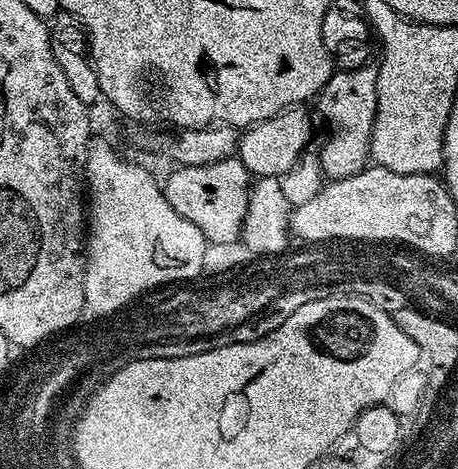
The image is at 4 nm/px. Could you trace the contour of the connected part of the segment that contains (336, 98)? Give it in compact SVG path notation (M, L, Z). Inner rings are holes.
M370 63L360 65L357 69L342 69L334 72L317 94L315 104L317 104L318 111L321 112L322 119L329 124L329 138L326 139L325 146L321 149L321 169L326 173L326 178L338 181L366 169L371 161L369 144L371 143L373 120L377 114L377 65Z

